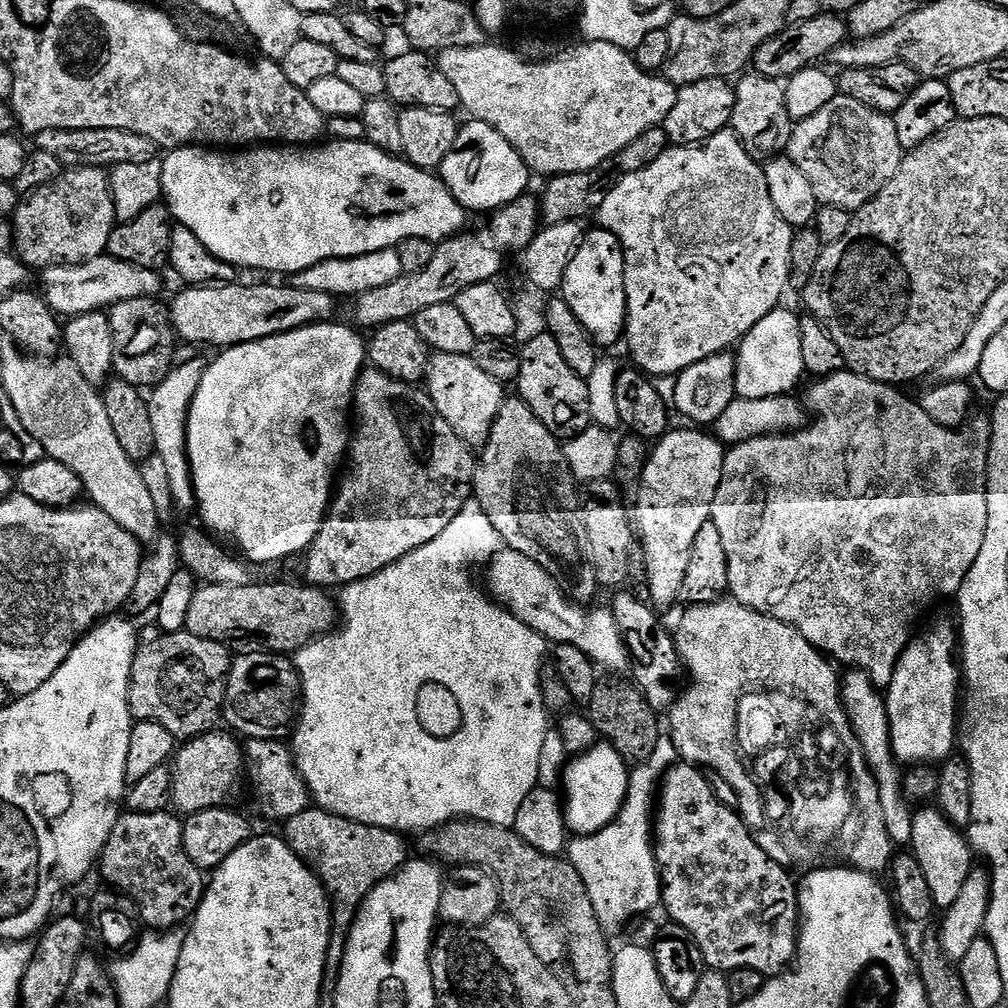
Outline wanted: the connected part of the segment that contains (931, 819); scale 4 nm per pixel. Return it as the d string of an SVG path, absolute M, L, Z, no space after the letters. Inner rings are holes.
M931 807L915 811L912 817L913 828L909 847L928 882L935 907L947 910L958 899L966 884L966 878L973 870L974 853L968 847L965 835L949 823L941 810Z

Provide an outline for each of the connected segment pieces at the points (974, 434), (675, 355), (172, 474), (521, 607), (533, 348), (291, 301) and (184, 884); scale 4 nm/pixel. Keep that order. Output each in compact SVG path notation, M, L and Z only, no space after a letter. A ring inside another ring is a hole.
M845 370L845 371L842 371L842 372L836 372L836 373L834 373L834 374L833 374L833 375L832 375L832 376L826 376L826 377L823 377L823 378L820 378L820 379L817 379L817 380L816 380L816 381L815 381L815 383L813 383L813 384L816 384L816 385L814 385L814 386L813 386L813 388L812 388L812 389L810 389L810 390L809 390L809 392L808 392L808 400L809 400L809 401L808 401L808 400L807 400L807 403L808 403L808 404L809 404L809 405L810 405L810 408L811 408L811 404L810 404L810 403L812 403L812 408L813 408L813 410L814 410L814 411L816 411L816 421L814 421L814 422L813 422L813 424L812 424L812 421L811 421L811 423L809 423L809 424L808 424L808 425L807 425L807 426L805 426L805 427L803 427L803 428L801 428L801 429L799 429L799 430L797 430L797 431L794 431L794 432L781 432L781 433L779 433L779 434L773 434L773 435L770 435L770 436L759 436L759 437L758 437L758 438L750 438L750 439L749 439L749 440L744 440L744 441L742 441L742 442L741 442L741 443L740 443L740 444L734 444L734 445L731 445L731 447L729 447L729 448L728 448L728 449L727 449L727 451L725 451L725 454L724 454L724 465L723 465L723 466L722 466L722 482L721 482L721 483L720 483L720 485L719 485L719 486L718 486L718 494L714 494L714 506L713 506L713 507L712 507L712 518L711 518L711 519L712 519L712 521L713 521L713 522L714 522L714 526L718 526L718 535L720 535L720 537L721 537L721 538L722 538L722 546L723 546L723 547L724 547L724 549L726 549L726 566L727 566L727 567L728 567L728 592L729 592L729 593L730 593L730 596L731 596L731 599L733 599L733 600L736 600L736 601L738 601L738 603L740 603L740 604L745 604L745 606L747 606L747 607L748 607L748 608L753 608L753 609L754 609L754 610L755 610L755 611L756 611L756 612L761 612L761 613L762 613L762 614L766 614L766 615L767 615L767 616L773 616L773 617L774 617L774 618L778 618L778 619L779 619L779 620L781 620L781 621L782 621L782 622L786 622L786 623L787 623L787 624L793 624L793 626L794 626L794 627L795 627L795 628L797 628L797 629L798 629L798 630L799 630L799 632L800 632L800 633L801 633L801 634L802 634L802 638L806 638L806 639L807 639L807 640L808 640L808 641L810 641L810 643L811 643L811 644L813 644L813 645L814 645L814 646L815 646L815 648L817 648L817 649L818 649L818 650L819 650L819 652L823 652L823 653L824 653L824 655L825 655L825 656L827 656L827 657L829 657L829 658L831 658L831 659L832 659L832 660L833 660L833 661L835 661L835 663L836 663L836 664L837 664L837 665L840 665L840 666L843 666L843 664L848 664L848 665L844 665L844 666L847 666L847 667L848 667L848 668L849 668L849 669L852 669L852 670L859 670L859 671L862 671L862 672L864 672L864 673L865 673L865 674L866 674L866 675L868 675L868 676L869 676L869 677L870 677L870 678L871 678L871 679L872 679L872 683L873 683L873 684L875 684L875 685L876 685L876 687L877 687L877 688L879 688L879 689L881 689L881 690L884 690L884 689L887 689L887 687L888 687L888 684L889 684L889 682L891 682L891 680L892 680L892 679L893 679L893 678L894 678L894 670L895 670L895 669L896 669L896 663L897 663L897 662L898 662L898 661L900 661L900 655L901 655L901 654L903 654L903 653L904 653L904 651L905 651L905 650L906 650L906 646L907 646L907 645L908 645L908 643L909 643L909 642L910 642L910 641L911 641L911 640L912 640L912 638L913 638L913 635L914 635L914 629L912 629L912 627L914 627L914 626L915 626L915 624L916 624L916 623L918 623L918 622L919 622L919 620L920 620L920 615L922 615L922 614L923 614L923 612L924 612L924 608L928 608L928 607L930 607L930 606L931 606L931 604L932 604L932 603L934 603L934 602L935 602L935 600L940 600L940 599L942 599L942 598L943 598L943 596L952 596L952 597L955 597L955 596L956 596L956 595L957 595L957 593L959 593L959 590L960 590L960 587L961 587L961 586L962 586L962 582L966 582L966 574L970 574L970 566L974 566L974 558L978 558L978 553L980 553L980 552L981 552L981 551L982 551L982 541L983 541L983 540L985 540L985 538L986 538L986 494L987 494L987 493L988 493L988 447L989 447L989 446L990 446L990 442L991 442L991 441L992 441L992 422L991 422L991 419L989 419L989 417L988 417L988 416L987 416L987 415L984 415L984 416L976 416L976 415L973 415L973 416L972 416L972 417L971 417L971 419L969 419L969 420L968 420L968 421L967 421L967 423L965 423L965 424L964 424L964 425L963 425L963 426L961 426L961 427L958 427L958 428L947 428L947 427L946 427L946 426L942 426L942 425L941 425L941 424L939 424L939 423L938 423L938 422L934 422L934 418L930 418L930 414L926 414L926 410L922 410L922 406L921 406L921 405L920 405L920 404L919 404L919 403L918 403L918 402L917 402L917 401L916 401L916 400L915 400L915 399L913 399L913 400L911 400L911 398L910 398L910 397L908 397L908 396L903 396L903 394L902 394L902 393L900 393L900 392L903 392L903 391L901 391L901 389L900 389L900 388L899 388L899 387L896 387L896 386L893 386L893 385L891 385L891 384L883 384L883 383L882 383L882 382L878 382L878 381L877 381L877 380L871 380L871 379L870 379L870 378L866 378L866 377L865 377L865 376L860 376L860 375L859 375L859 374L858 374L858 373L856 373L856 372L853 372L853 371L851 371L851 370Z
M725 130L714 134L703 144L695 146L669 146L658 158L658 162L650 162L646 170L626 172L619 177L620 181L613 183L606 194L606 202L602 202L600 209L594 213L599 227L614 233L620 240L624 251L624 277L626 278L626 310L628 323L626 325L626 344L636 359L635 367L652 378L664 376L677 377L690 366L702 362L720 352L728 352L739 345L744 335L752 329L766 314L781 307L780 300L788 288L790 274L790 242L793 229L774 210L774 202L770 202L770 190L766 186L763 167L754 159L753 153L744 149L744 143L739 140L735 132Z
M194 358L181 365L180 363L175 365L162 383L157 384L149 393L147 399L150 423L153 425L155 453L165 463L173 507L178 510L182 508L193 511L196 505L196 496L193 494L192 486L192 471L189 468L187 452L187 423L189 406L192 405L194 394L197 393L207 365L207 359L202 358Z
M501 550L487 561L488 584L487 591L491 599L514 614L530 630L543 636L545 641L556 644L578 646L582 654L586 654L597 669L608 671L608 674L624 674L629 671L628 648L624 644L622 634L618 630L618 622L614 622L614 614L607 607L585 607L577 604L526 554L518 554L511 550Z
M541 331L541 336L528 340L524 348L519 349L520 377L515 380L515 387L520 387L519 399L534 410L538 422L550 430L557 440L567 442L572 437L585 432L593 423L590 412L588 381L585 377L574 374L566 358L562 358L562 349L548 331Z
M221 284L219 286L188 286L170 303L172 330L181 341L188 344L209 344L215 350L233 348L235 344L249 344L255 340L265 340L278 334L308 328L317 322L328 322L336 312L337 297L317 288L297 288L288 284Z
M168 810L154 814L125 811L116 819L114 830L98 861L98 872L104 875L104 880L108 883L105 885L119 890L132 899L140 911L141 921L152 930L176 930L187 925L204 901L206 876L201 869L194 866L194 862L190 862L182 846L183 829L181 817Z

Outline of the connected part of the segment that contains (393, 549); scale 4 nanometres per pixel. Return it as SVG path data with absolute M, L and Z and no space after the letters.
M365 367L356 379L354 431L350 436L346 467L335 485L324 521L303 553L303 579L313 588L336 590L370 578L406 554L426 546L426 542L434 542L434 538L458 518L464 503L473 499L476 461L473 449L454 434L450 422L438 414L423 387L402 382L377 368Z

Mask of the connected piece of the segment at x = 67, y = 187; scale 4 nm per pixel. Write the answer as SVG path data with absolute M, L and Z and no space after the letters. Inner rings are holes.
M70 168L61 171L60 178L55 180L53 184L42 186L38 190L27 193L21 199L20 205L16 207L16 213L11 218L12 229L14 230L14 252L19 256L22 263L27 264L29 269L43 270L45 268L53 268L56 264L81 264L82 262L90 262L94 258L105 255L108 251L108 243L110 242L110 234L116 228L116 215L114 214L114 198L110 194L110 182L108 181L108 172L103 168Z

